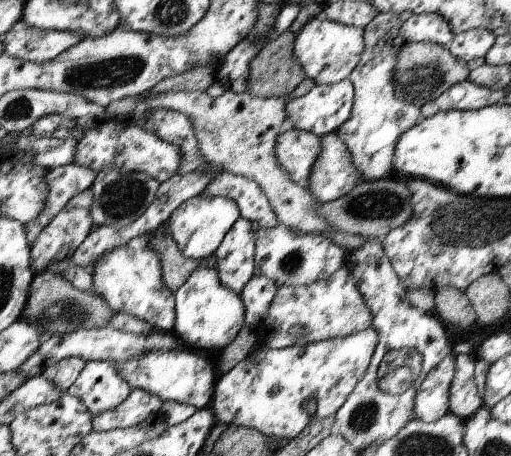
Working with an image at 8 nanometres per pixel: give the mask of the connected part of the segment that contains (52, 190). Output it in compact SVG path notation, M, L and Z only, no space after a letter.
M68 164L46 171L45 182L48 186L48 195L45 208L34 220L23 224L30 247L40 232L51 222L51 219L66 207L70 199L92 187L96 176L97 172L93 169L76 164Z

